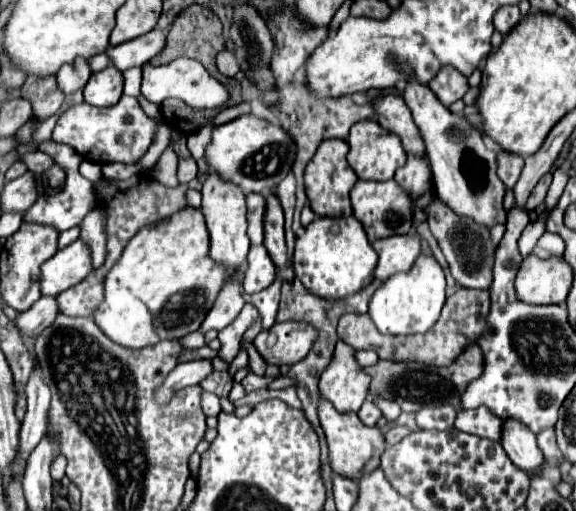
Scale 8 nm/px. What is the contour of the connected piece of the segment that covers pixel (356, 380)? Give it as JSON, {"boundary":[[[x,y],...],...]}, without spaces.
{"boundary":[[[343,340],[337,342],[331,364],[319,380],[319,392],[329,400],[337,412],[357,412],[369,394],[371,376],[355,362],[355,350]]]}

